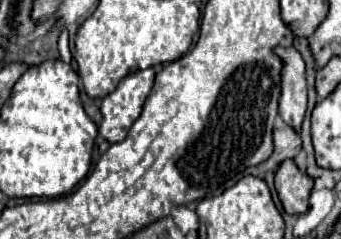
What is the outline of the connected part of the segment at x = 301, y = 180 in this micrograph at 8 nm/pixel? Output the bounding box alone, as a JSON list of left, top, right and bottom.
[276,159,314,215]

